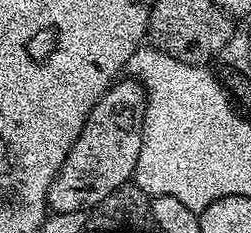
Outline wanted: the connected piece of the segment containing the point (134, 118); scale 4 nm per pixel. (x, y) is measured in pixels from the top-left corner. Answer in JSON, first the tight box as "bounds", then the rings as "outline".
{"bounds":[47,77,147,214],"outline":[[[123,77],[112,83],[111,88],[97,101],[97,105],[93,105],[77,141],[73,141],[69,157],[65,157],[61,169],[55,174],[51,188],[47,191],[47,206],[54,214],[86,212],[105,201],[105,197],[109,197],[113,189],[117,189],[134,176],[137,157],[141,153],[143,107],[146,103],[147,92],[143,84],[138,79]]]}

